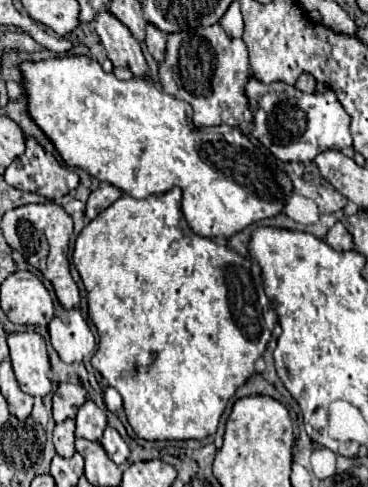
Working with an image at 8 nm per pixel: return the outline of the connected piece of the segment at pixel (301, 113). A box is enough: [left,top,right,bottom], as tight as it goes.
[246,76,352,162]

